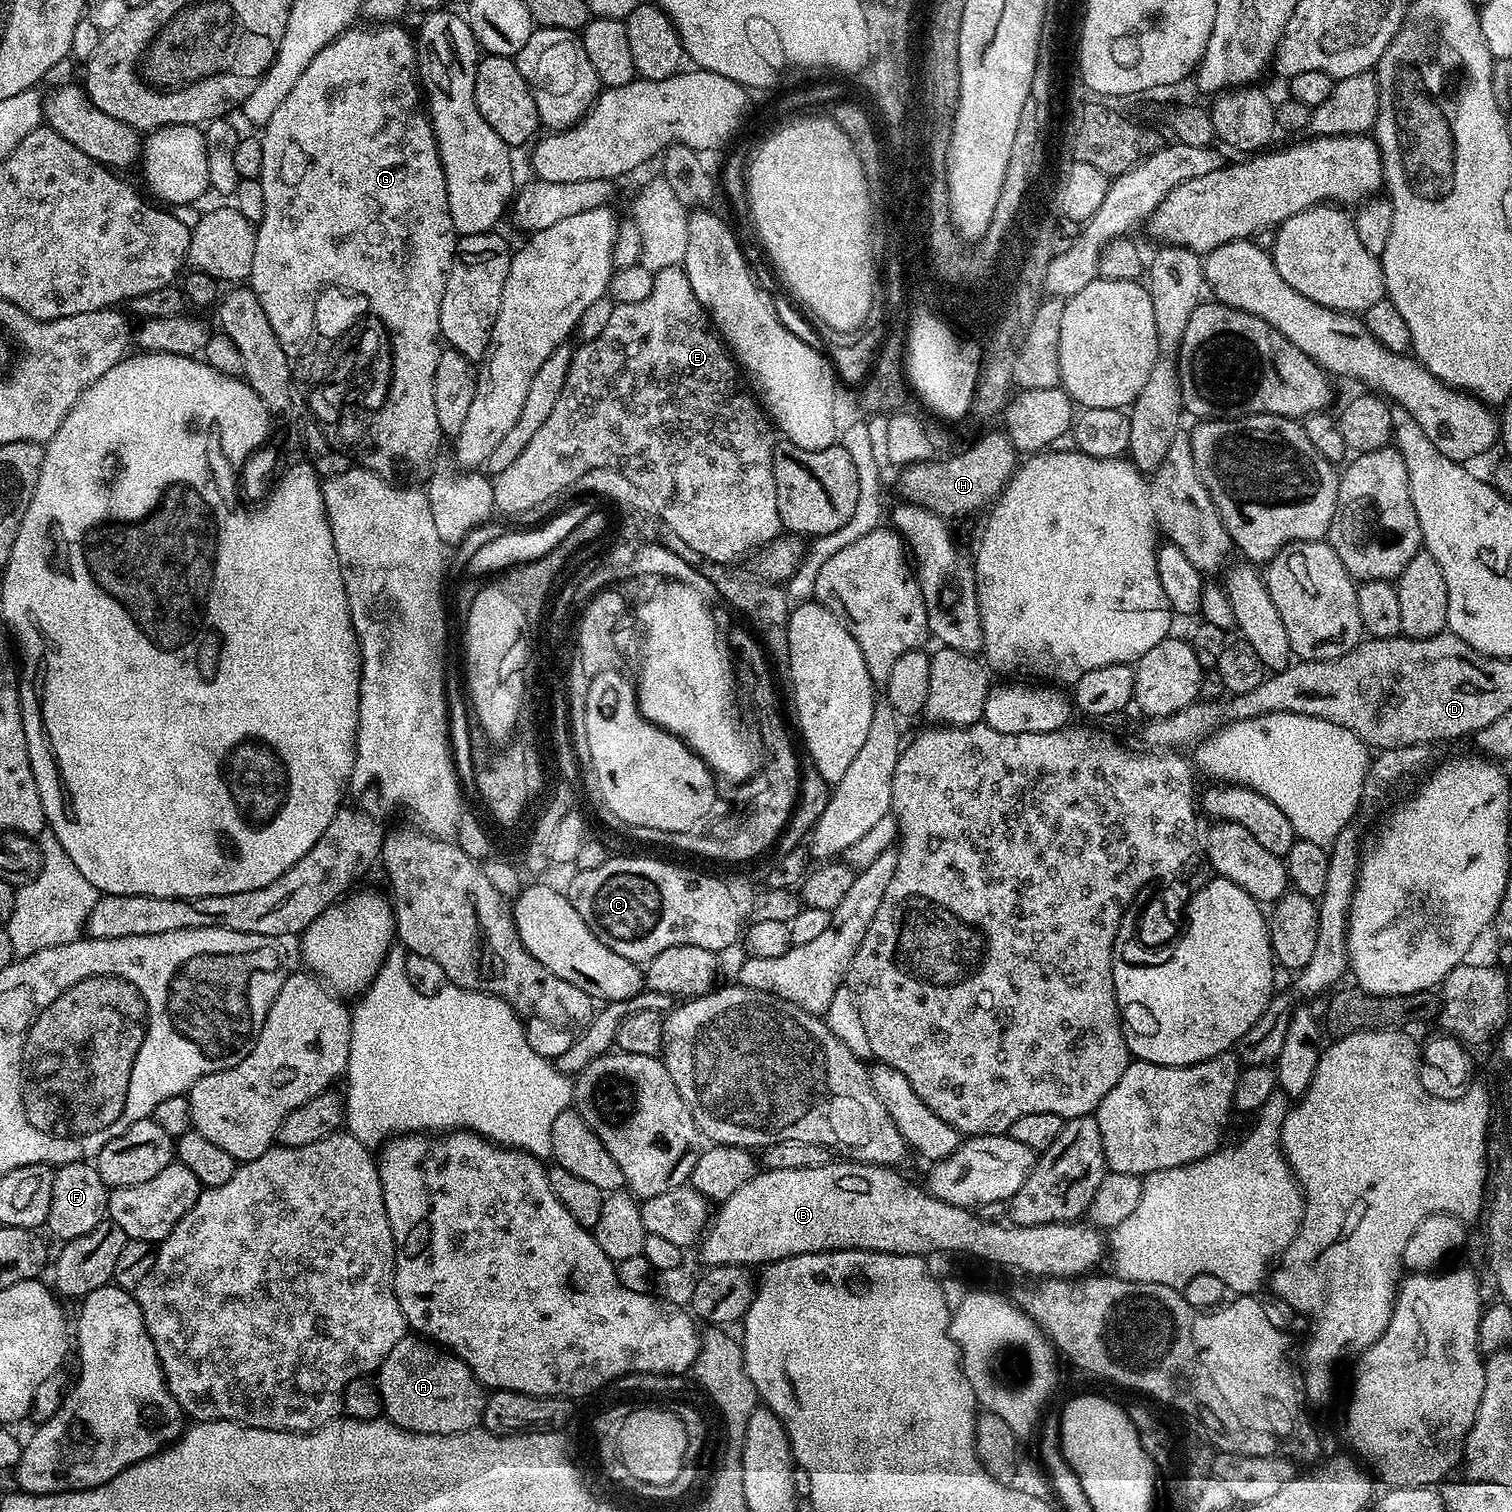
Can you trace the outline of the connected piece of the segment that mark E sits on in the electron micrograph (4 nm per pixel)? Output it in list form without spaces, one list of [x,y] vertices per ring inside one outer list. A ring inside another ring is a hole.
[[[683,267],[664,268],[655,273],[654,286],[649,297],[633,304],[616,304],[613,309],[604,324],[604,329],[593,340],[586,341],[581,348],[577,347],[573,351],[570,370],[562,386],[562,394],[558,394],[558,402],[553,412],[546,418],[545,424],[535,432],[534,439],[527,444],[526,450],[522,450],[522,454],[518,454],[512,465],[506,466],[506,470],[495,473],[492,480],[495,511],[509,512],[512,518],[519,517],[520,512],[532,506],[555,501],[554,498],[559,492],[564,492],[571,484],[578,483],[584,475],[587,477],[595,472],[596,464],[620,464],[620,468],[624,468],[624,472],[628,472],[628,476],[632,476],[636,484],[644,484],[644,488],[652,492],[652,504],[656,504],[656,508],[664,512],[663,521],[672,524],[678,538],[682,538],[682,542],[686,542],[686,546],[690,546],[690,550],[694,550],[703,559],[712,560],[715,564],[732,566],[742,561],[740,559],[743,556],[750,555],[755,548],[758,548],[757,550],[768,548],[782,532],[772,473],[772,450],[778,443],[778,436],[763,407],[751,395],[748,397],[740,389],[740,384],[736,381],[737,365],[723,339],[714,331],[707,311],[698,302]]]

